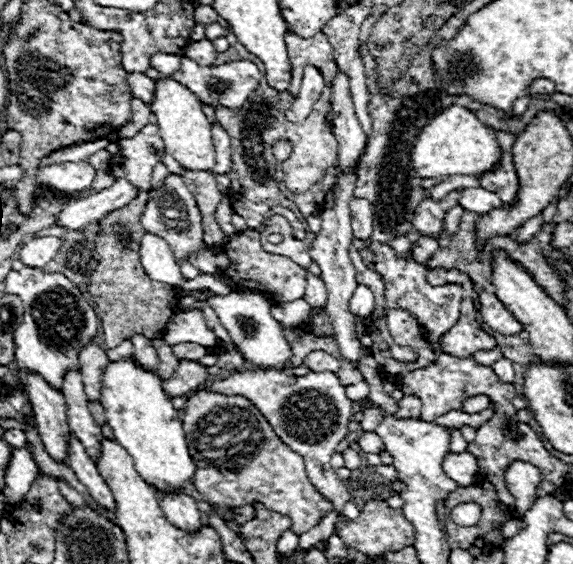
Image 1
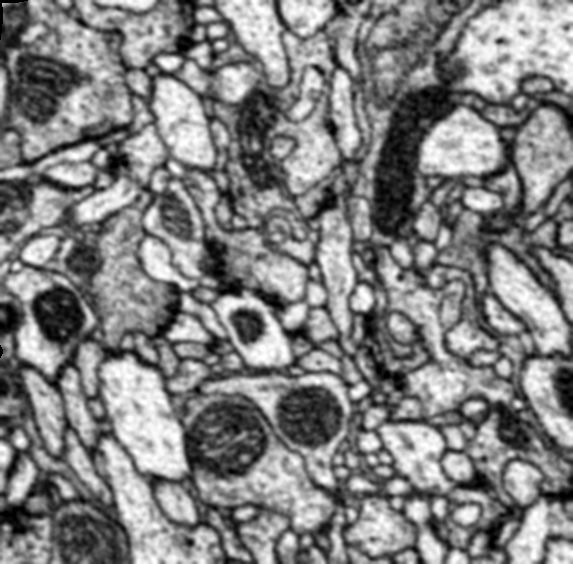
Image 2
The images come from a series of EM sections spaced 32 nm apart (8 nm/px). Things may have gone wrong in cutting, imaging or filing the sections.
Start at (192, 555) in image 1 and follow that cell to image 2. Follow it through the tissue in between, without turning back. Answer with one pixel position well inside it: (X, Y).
(170, 561)

